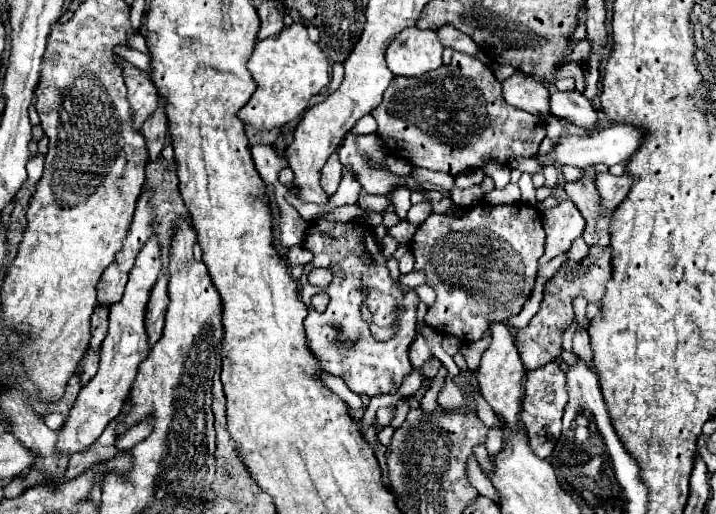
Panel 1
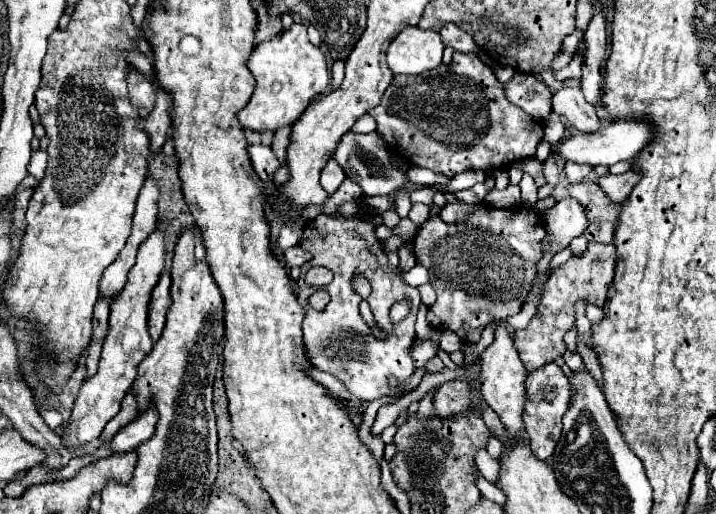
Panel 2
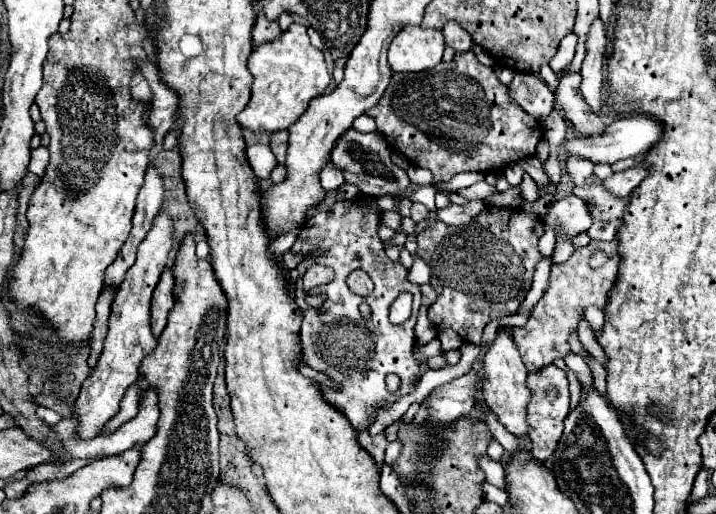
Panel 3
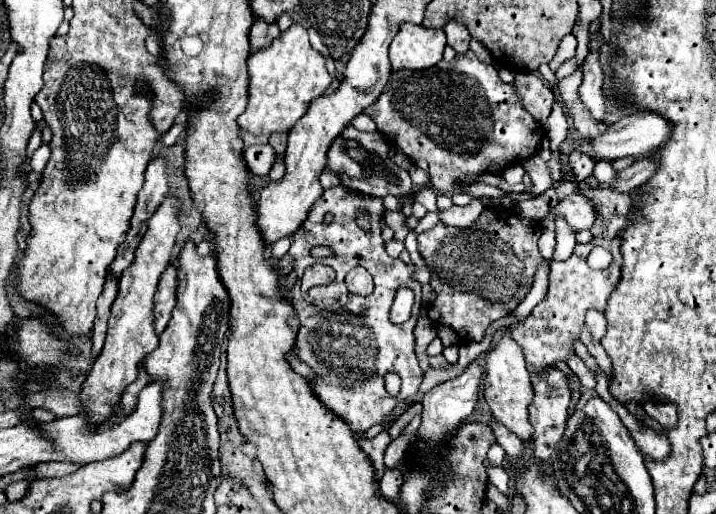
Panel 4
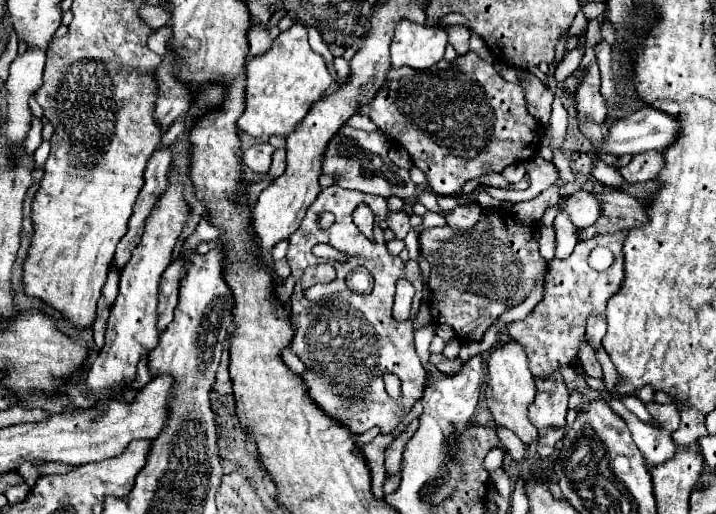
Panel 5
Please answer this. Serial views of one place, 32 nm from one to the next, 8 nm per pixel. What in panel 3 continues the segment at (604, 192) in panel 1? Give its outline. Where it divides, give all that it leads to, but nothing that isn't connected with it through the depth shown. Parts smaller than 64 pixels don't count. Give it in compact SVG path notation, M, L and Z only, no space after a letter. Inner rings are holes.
M640 162L640 164L628 168L628 170L620 172L620 174L614 174L612 178L604 180L604 186L606 186L610 192L614 192L616 196L624 198L624 196L630 196L632 190L634 190L648 174L650 174L648 164Z

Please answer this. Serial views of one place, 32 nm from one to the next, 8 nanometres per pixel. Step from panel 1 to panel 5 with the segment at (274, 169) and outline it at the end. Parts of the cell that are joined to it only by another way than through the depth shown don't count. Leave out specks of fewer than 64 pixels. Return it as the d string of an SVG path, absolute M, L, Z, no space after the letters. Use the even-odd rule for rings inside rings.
M256 144L252 148L248 148L246 152L242 152L242 162L254 170L254 172L268 172L270 168L270 160L272 160L272 152L274 148L270 144Z

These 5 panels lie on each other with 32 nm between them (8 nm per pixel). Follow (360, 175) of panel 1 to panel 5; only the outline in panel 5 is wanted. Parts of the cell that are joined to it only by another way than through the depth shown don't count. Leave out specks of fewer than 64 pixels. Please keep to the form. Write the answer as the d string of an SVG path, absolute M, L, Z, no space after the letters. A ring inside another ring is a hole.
M344 124L332 136L332 140L328 142L328 146L324 150L322 174L332 176L334 184L340 188L346 188L346 190L378 194L384 198L398 196L406 202L410 202L410 200L416 202L416 198L418 198L418 186L410 180L410 174L406 170L394 166L394 162L390 162L388 144L380 130L364 132L364 130L356 130L356 128L350 128L348 124Z

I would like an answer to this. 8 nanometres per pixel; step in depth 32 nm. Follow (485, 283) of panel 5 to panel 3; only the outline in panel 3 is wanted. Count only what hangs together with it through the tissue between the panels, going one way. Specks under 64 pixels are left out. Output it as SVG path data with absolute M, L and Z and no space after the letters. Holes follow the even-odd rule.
M486 206L470 222L470 226L482 228L482 230L474 230L474 232L480 232L480 236L472 236L472 234L468 236L466 230L448 226L438 220L436 224L432 224L430 228L418 234L418 254L430 266L430 274L432 274L430 284L438 294L436 302L428 308L428 320L438 330L452 328L456 334L462 336L462 340L480 344L482 330L486 328L490 318L496 320L508 314L516 314L518 306L526 298L526 292L532 286L534 268L542 260L542 254L538 252L538 238L544 234L544 228L540 218L526 216L522 210L508 210L508 208L496 208L496 206Z

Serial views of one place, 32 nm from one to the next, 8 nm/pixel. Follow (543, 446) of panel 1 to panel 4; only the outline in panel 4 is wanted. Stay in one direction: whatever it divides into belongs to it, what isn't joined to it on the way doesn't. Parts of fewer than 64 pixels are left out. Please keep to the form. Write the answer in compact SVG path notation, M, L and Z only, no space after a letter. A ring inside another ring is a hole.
M556 368L556 372L544 372L544 376L532 376L534 382L534 400L530 404L530 424L534 426L534 454L540 460L550 458L556 442L564 436L568 406L570 406L570 388L564 374Z

